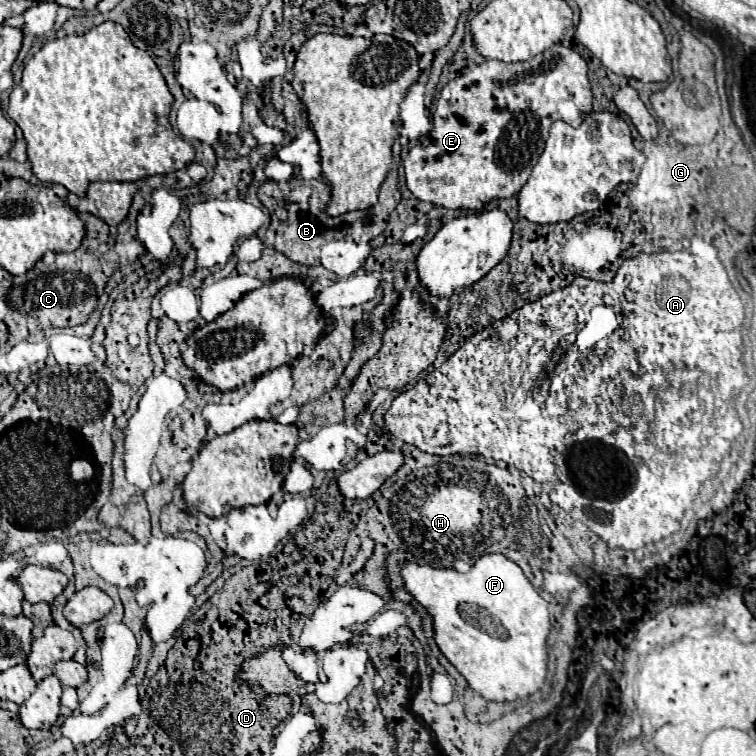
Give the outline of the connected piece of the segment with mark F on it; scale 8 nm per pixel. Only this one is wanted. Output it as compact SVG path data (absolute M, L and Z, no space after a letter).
M486 554L466 574L456 572L452 568L438 570L430 566L404 562L402 578L406 590L432 614L438 648L466 678L468 686L476 690L482 698L492 702L526 700L544 686L548 674L546 640L550 634L548 602L528 582L522 568L516 562L508 560L502 554Z

